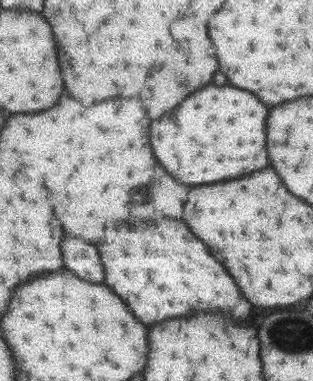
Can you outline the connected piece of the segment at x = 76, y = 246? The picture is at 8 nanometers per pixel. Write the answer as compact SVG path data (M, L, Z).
M66 237L60 243L64 267L76 278L90 284L103 284L104 273L96 249L78 237Z

